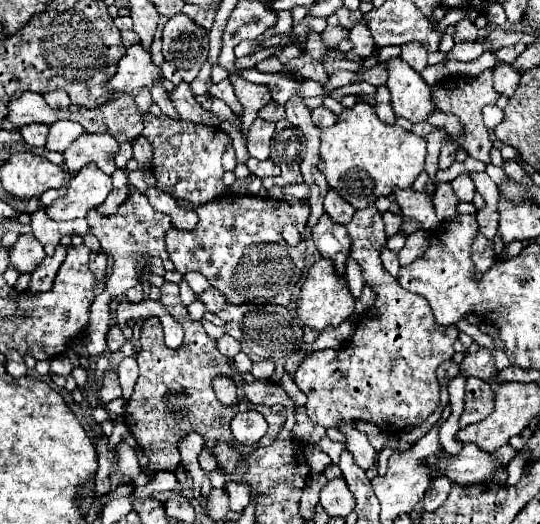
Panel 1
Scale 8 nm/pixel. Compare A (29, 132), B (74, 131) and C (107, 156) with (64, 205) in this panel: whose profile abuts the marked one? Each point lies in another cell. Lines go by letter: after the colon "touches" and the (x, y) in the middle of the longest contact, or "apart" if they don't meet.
A: apart
B: apart
C: touches (95, 166)

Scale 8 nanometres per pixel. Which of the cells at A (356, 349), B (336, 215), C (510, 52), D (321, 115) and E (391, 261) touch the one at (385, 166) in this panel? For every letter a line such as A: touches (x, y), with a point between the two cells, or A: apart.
A: touches (365, 207)
B: touches (343, 199)
C: apart
D: touches (331, 125)
E: apart

